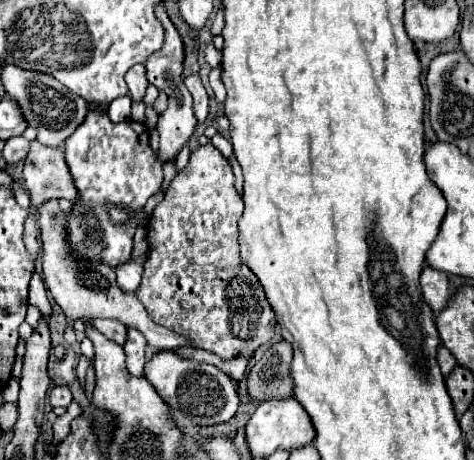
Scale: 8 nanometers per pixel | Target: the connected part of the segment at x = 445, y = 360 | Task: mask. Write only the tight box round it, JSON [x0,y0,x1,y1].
[438,345,456,377]

